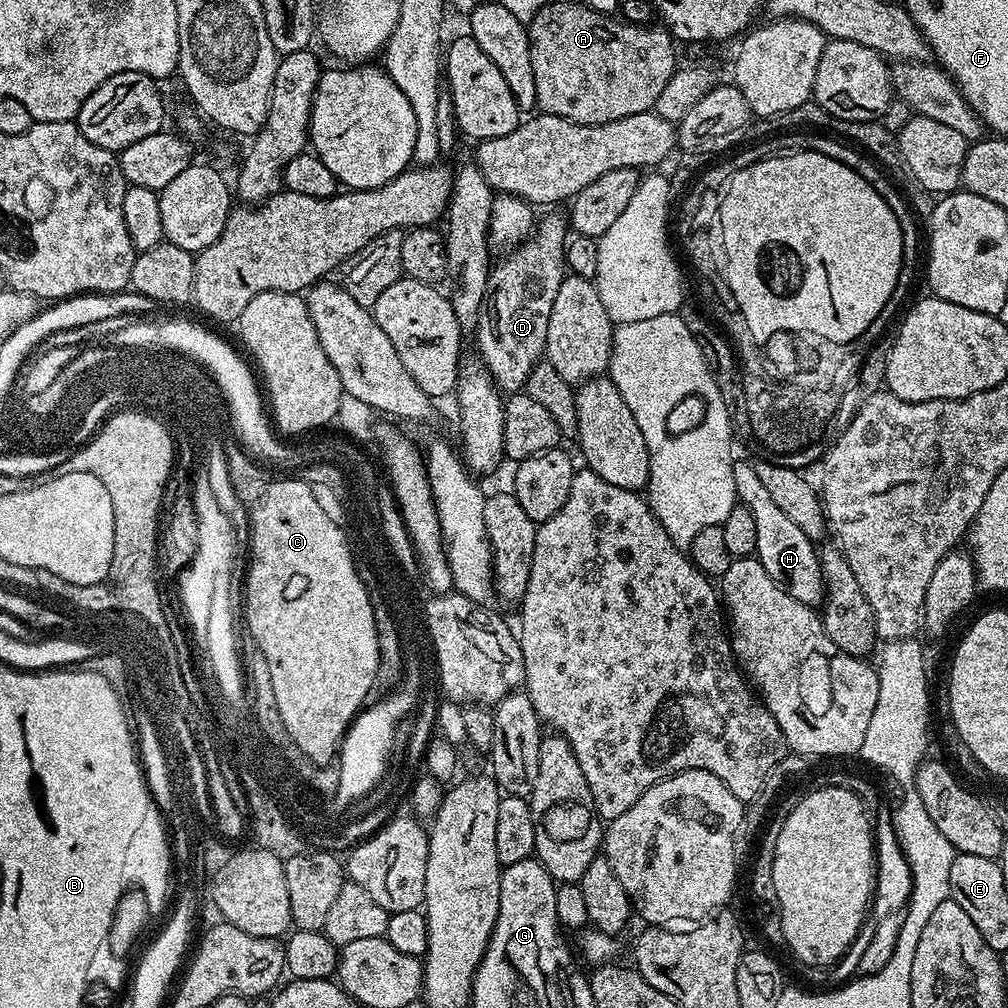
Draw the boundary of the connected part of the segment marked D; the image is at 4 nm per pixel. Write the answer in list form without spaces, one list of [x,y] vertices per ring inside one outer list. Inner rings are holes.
[[[559,211],[549,212],[549,216],[535,221],[532,232],[520,244],[491,265],[484,303],[476,320],[478,359],[504,394],[521,391],[530,370],[544,356],[550,309],[566,275],[564,250],[570,239],[570,224],[556,213]]]

